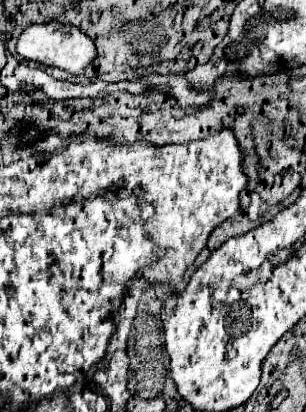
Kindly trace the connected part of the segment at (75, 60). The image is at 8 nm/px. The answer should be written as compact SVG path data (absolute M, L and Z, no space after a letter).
M48 22L48 24L30 24L22 34L18 36L16 52L32 62L62 68L70 74L82 74L84 68L96 58L96 46L94 42L80 32L76 26L68 26L62 22Z

